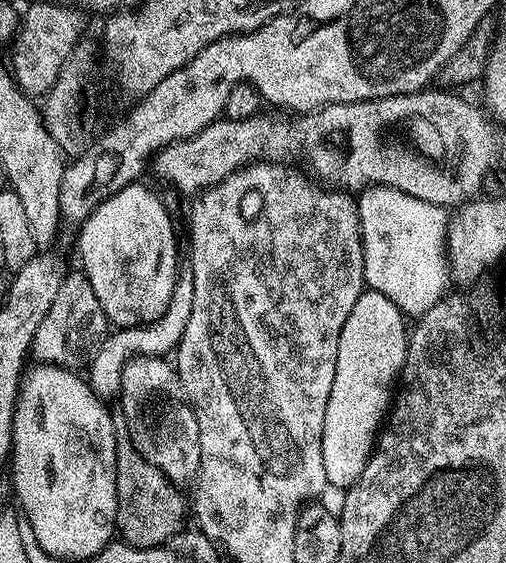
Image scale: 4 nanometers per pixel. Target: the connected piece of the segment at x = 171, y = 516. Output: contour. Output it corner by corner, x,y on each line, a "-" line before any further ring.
120,433
116,436
116,500
118,509
116,510
116,530
119,538
132,547
156,547
159,543
164,543
179,535
185,530
184,523
184,499
180,496
181,488
175,483
171,483
165,475
150,461
143,459
134,449
127,433

